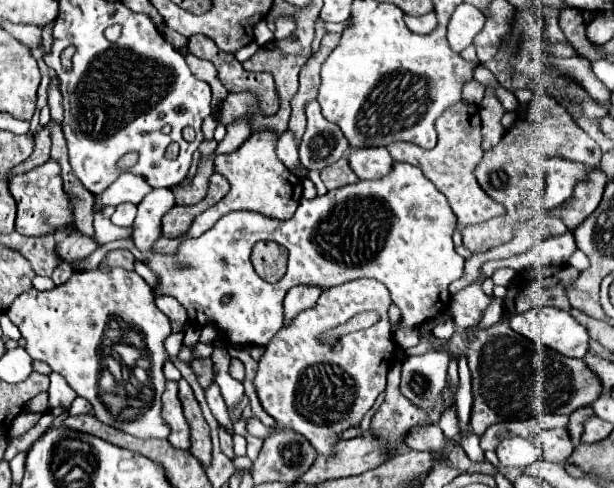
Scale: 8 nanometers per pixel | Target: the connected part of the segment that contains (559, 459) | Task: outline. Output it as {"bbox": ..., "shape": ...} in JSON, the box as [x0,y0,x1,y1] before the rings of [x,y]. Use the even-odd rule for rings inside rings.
{"bbox":[534,429,574,465],"shape":[[[544,429],[534,439],[542,449],[542,459],[558,465],[564,465],[574,451],[574,445],[566,429]]]}

